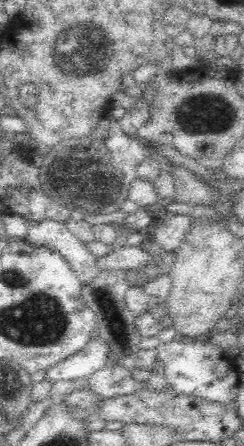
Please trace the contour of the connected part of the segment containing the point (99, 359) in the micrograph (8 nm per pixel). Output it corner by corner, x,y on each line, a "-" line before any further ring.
93,337
83,350
68,359
49,367
43,381
53,383
61,380
88,379
95,371
108,363
108,345

